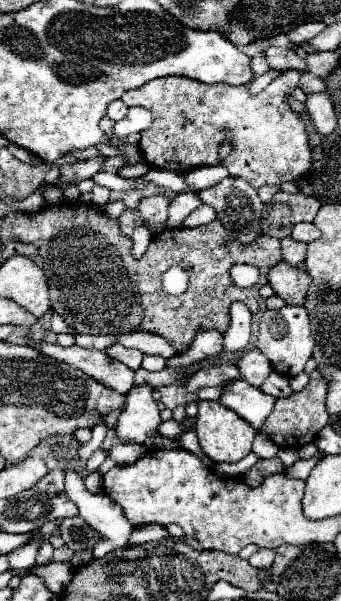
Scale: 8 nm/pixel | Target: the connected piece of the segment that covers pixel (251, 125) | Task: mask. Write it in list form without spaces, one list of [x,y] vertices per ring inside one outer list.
[[[290,69],[272,81],[260,95],[250,95],[248,87],[234,85],[204,85],[200,81],[192,81],[188,77],[160,77],[156,81],[144,83],[140,89],[124,93],[122,101],[129,107],[141,106],[154,113],[154,123],[140,137],[140,149],[144,159],[158,169],[186,173],[200,165],[216,165],[218,163],[218,147],[222,143],[234,145],[230,155],[222,161],[222,165],[230,171],[232,177],[246,179],[254,189],[262,185],[280,185],[284,181],[298,181],[312,167],[312,149],[308,145],[308,131],[298,113],[294,113],[288,105],[288,97],[298,87],[300,71]]]

